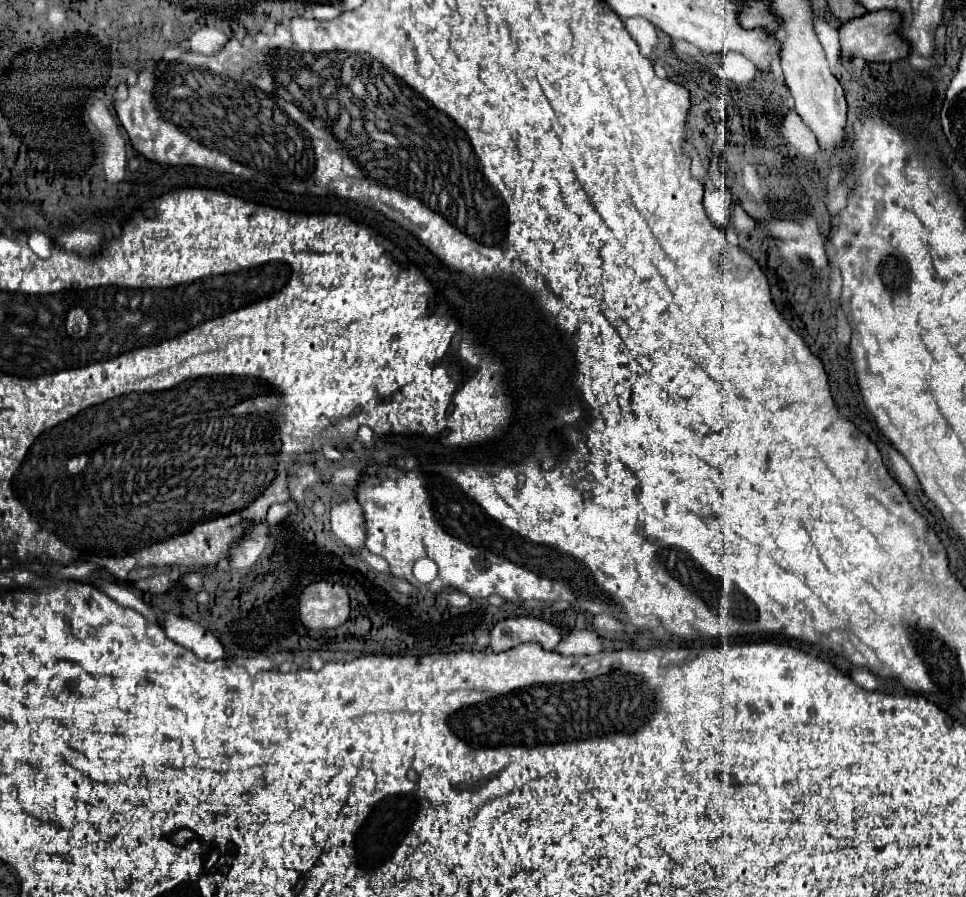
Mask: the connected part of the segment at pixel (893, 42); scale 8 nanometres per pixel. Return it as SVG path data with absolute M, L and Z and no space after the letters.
M868 12L838 28L842 56L860 56L866 62L896 62L908 56L908 44L896 34L900 16L896 12Z

